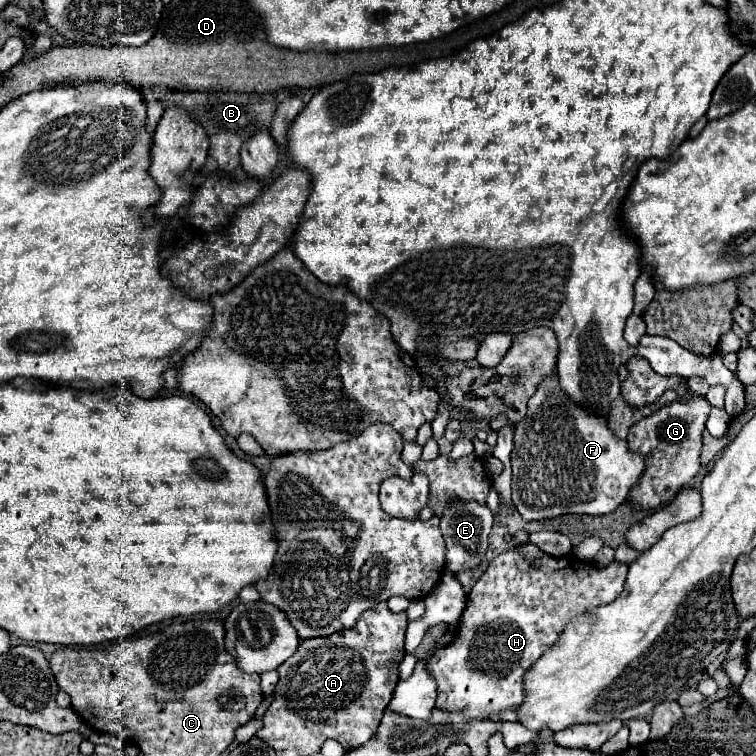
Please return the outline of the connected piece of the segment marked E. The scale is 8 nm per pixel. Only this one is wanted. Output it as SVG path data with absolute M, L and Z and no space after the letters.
M453 502L453 506L445 506L441 516L441 532L447 542L447 570L477 570L487 556L487 536L493 526L493 516L487 506L477 506L471 502Z

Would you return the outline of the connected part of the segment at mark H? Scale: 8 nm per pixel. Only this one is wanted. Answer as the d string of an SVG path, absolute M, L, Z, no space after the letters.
M517 550L499 554L467 596L467 608L451 644L427 662L437 682L435 708L459 712L467 720L501 722L501 712L517 710L525 700L525 672L555 646L575 616L613 602L623 590L627 570L623 562L595 568L575 554L571 564L569 556L525 558Z

